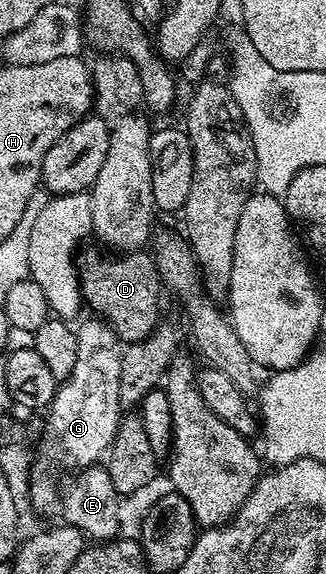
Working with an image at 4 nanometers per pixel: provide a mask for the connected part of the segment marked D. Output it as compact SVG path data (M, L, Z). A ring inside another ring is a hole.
M99 246L87 247L78 255L80 297L95 318L103 319L108 311L162 311L160 274L147 250L109 253Z

